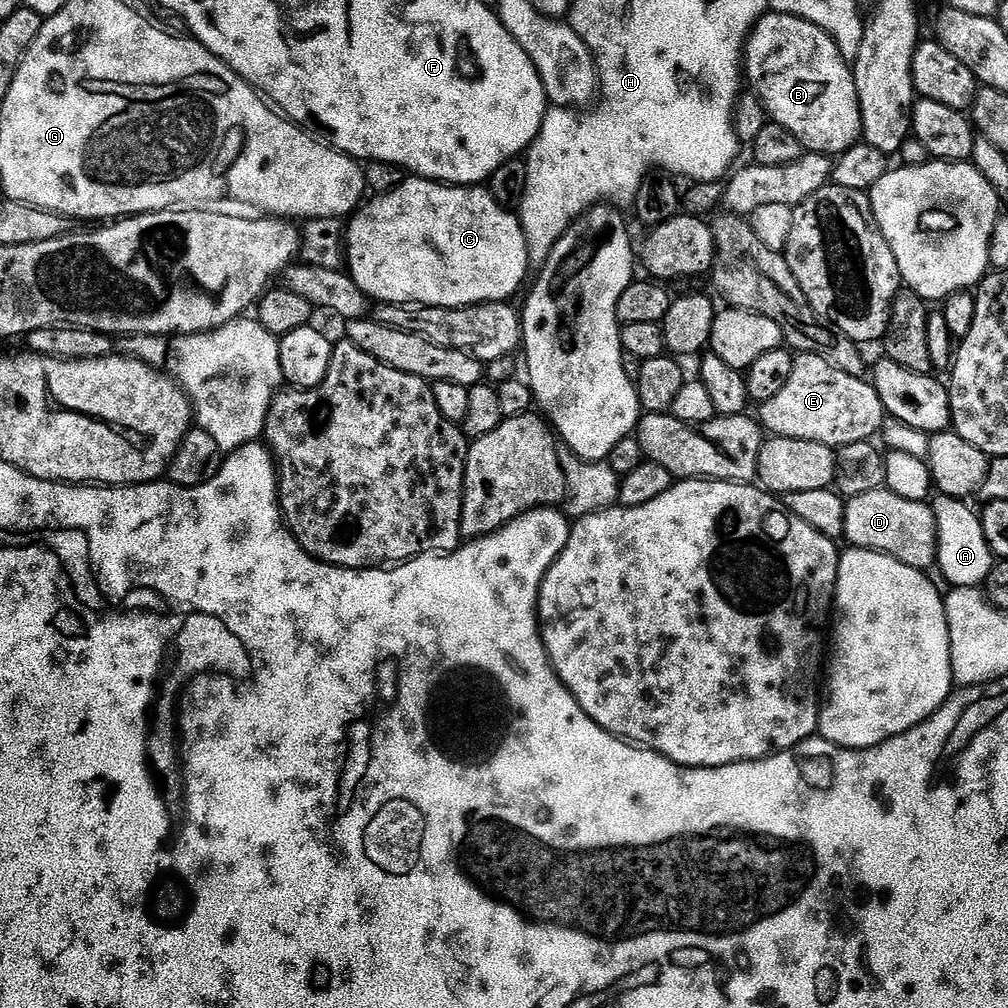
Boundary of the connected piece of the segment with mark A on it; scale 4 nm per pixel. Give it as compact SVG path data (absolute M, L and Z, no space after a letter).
M935 495L931 501L936 524L937 567L951 587L973 588L983 585L996 565L996 557L986 542L980 517L963 499Z

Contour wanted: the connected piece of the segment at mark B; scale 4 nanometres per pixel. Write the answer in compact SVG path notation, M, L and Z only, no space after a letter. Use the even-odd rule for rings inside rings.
M765 14L752 26L746 41L746 68L748 80L756 91L758 99L764 103L763 111L767 119L772 120L793 141L804 147L808 154L819 154L829 158L839 157L841 152L848 151L857 143L861 135L860 107L856 97L856 84L852 80L852 68L849 61L840 55L832 39L825 39L824 48L811 36L809 25L798 16L783 14Z

